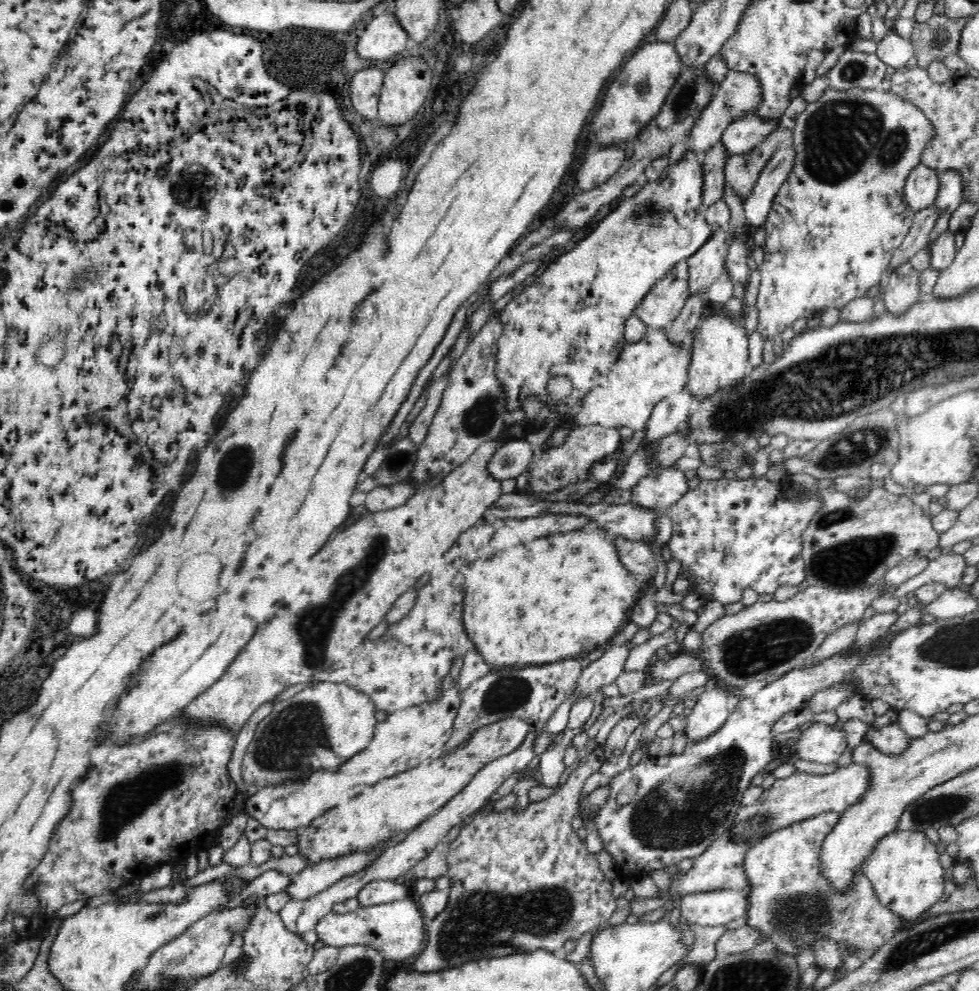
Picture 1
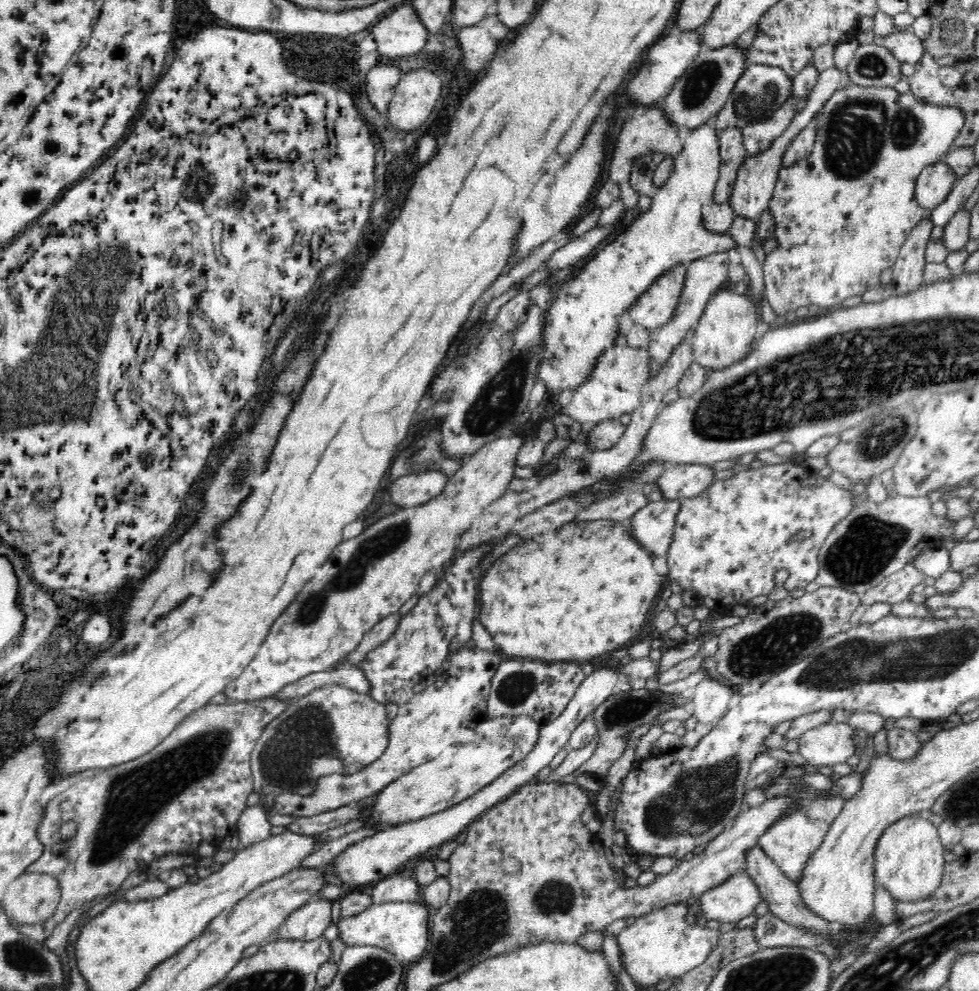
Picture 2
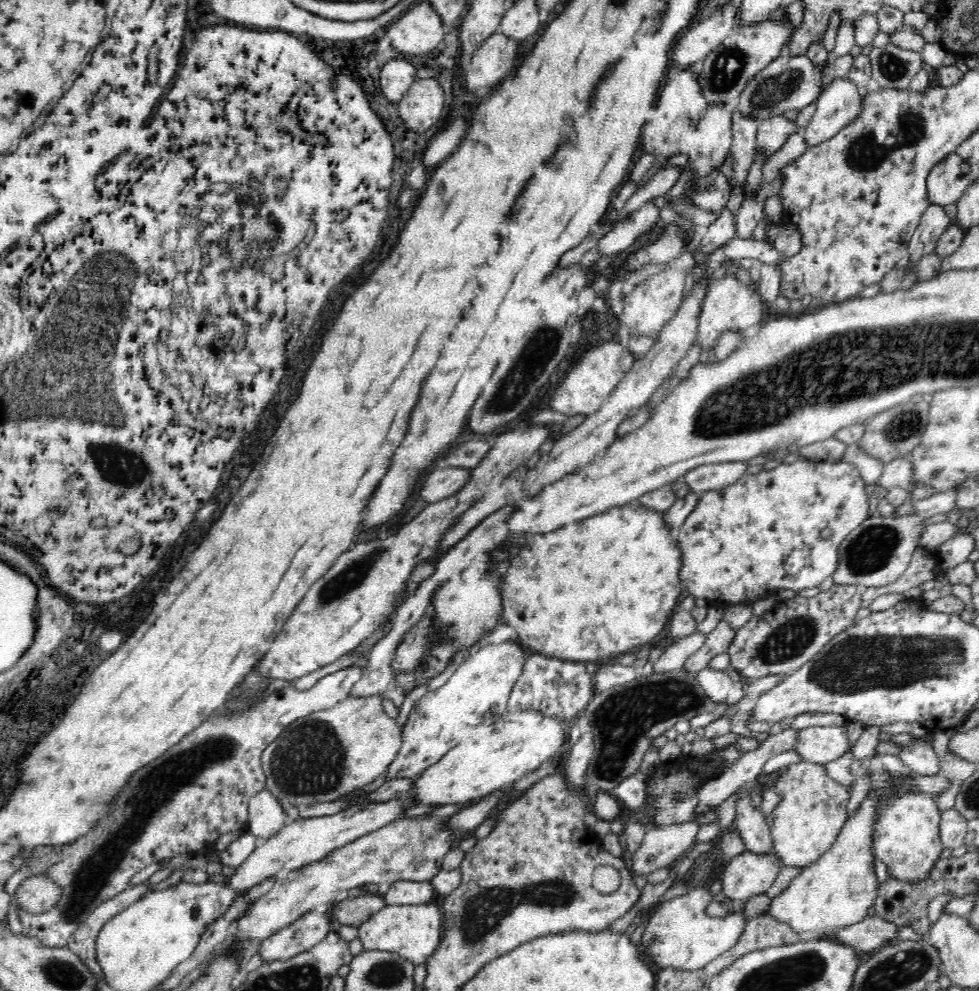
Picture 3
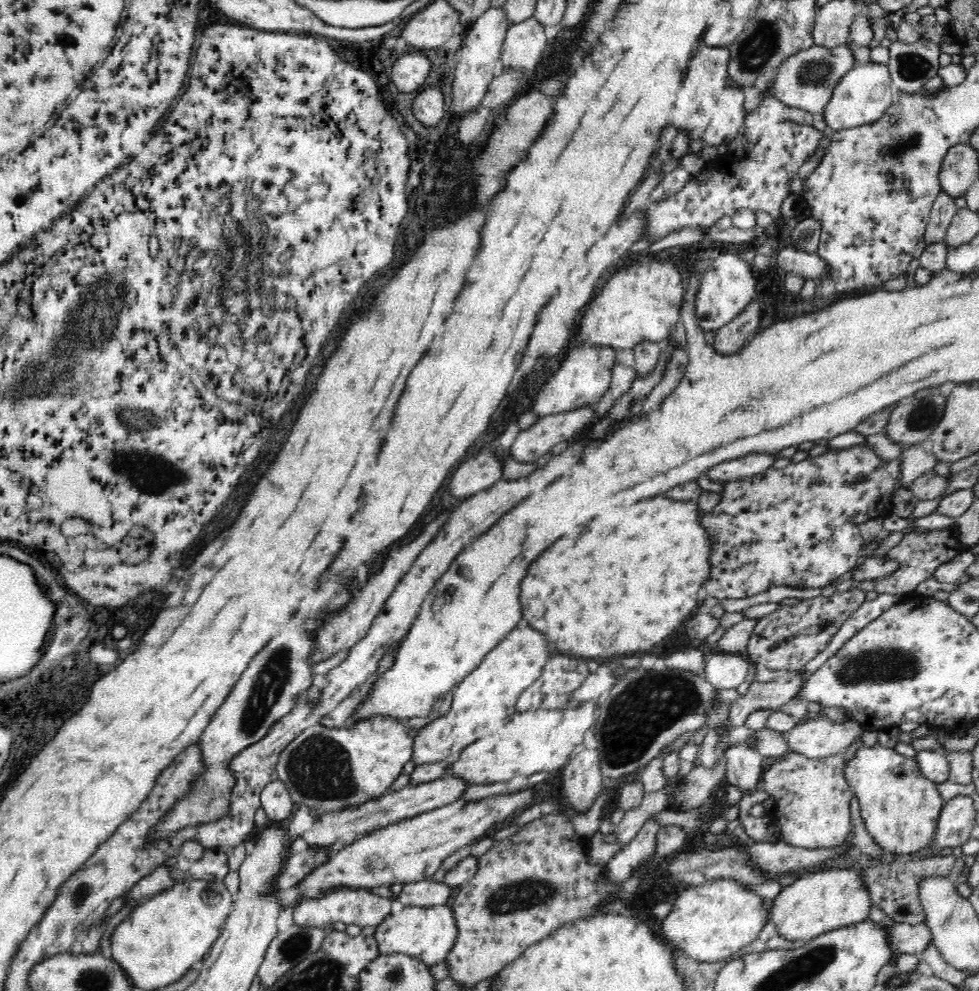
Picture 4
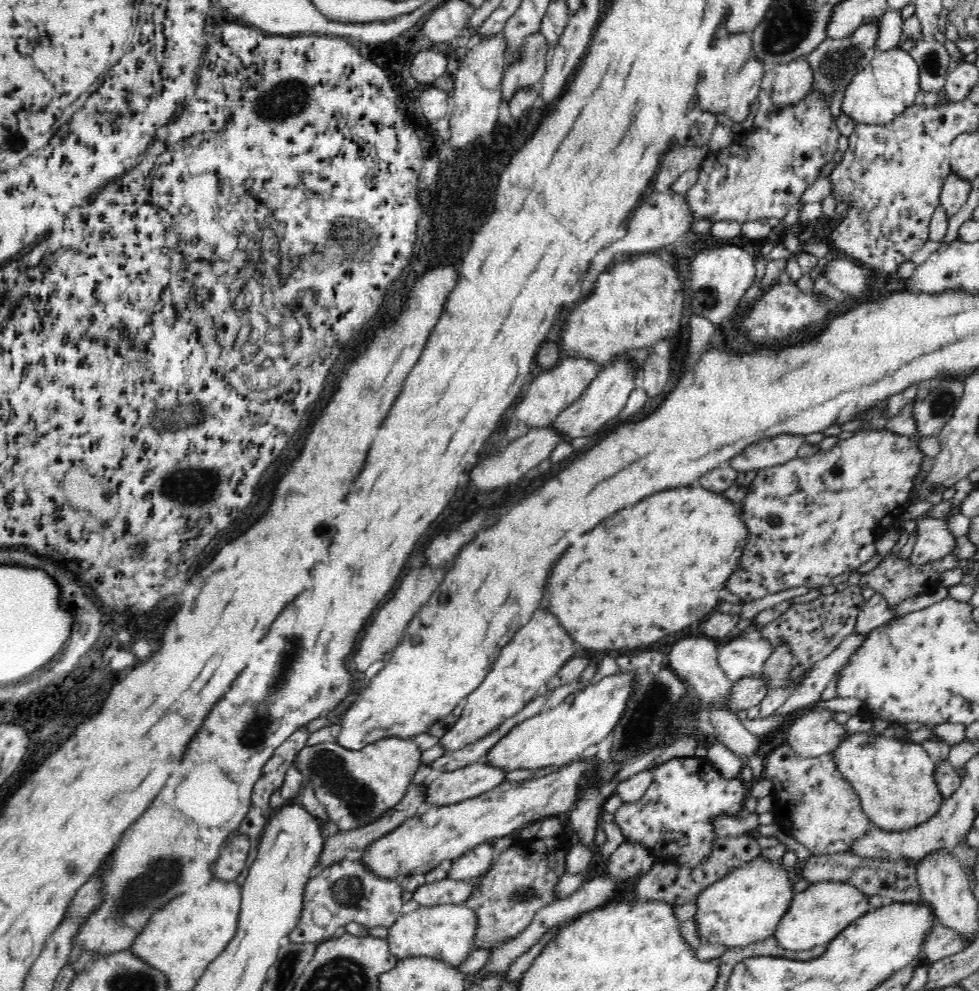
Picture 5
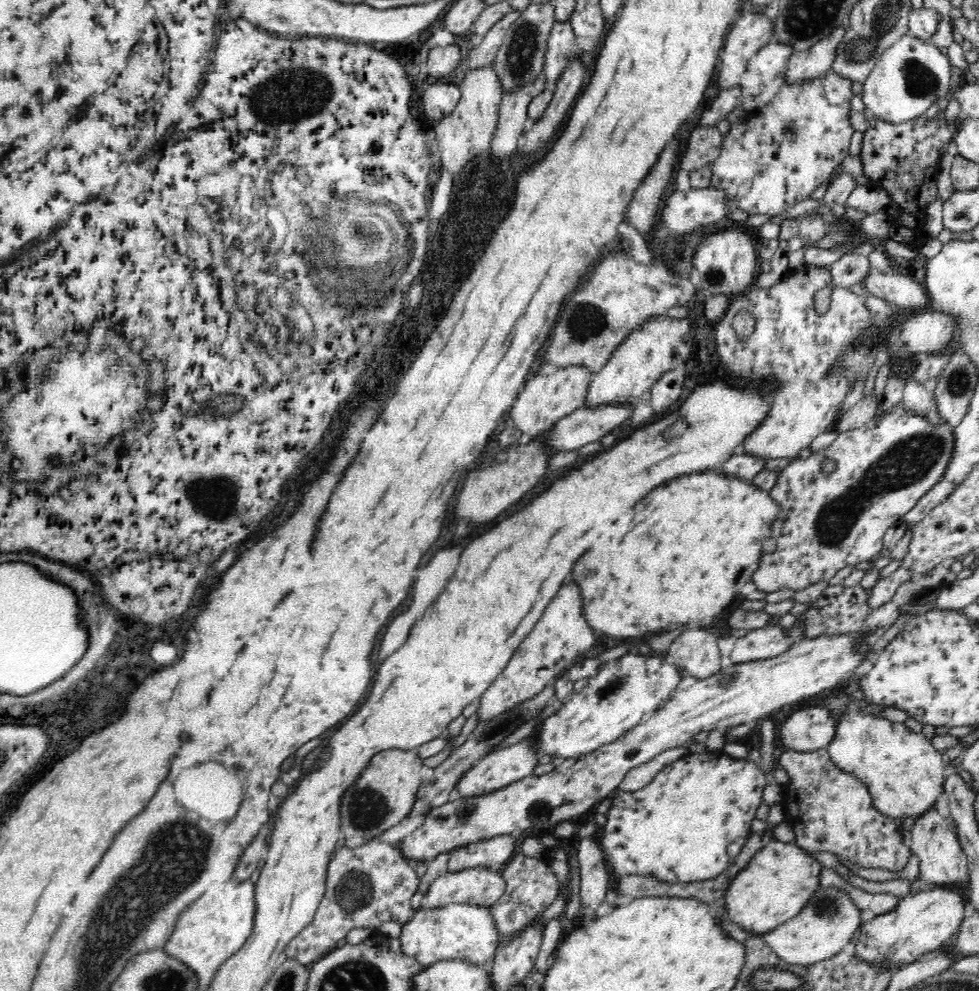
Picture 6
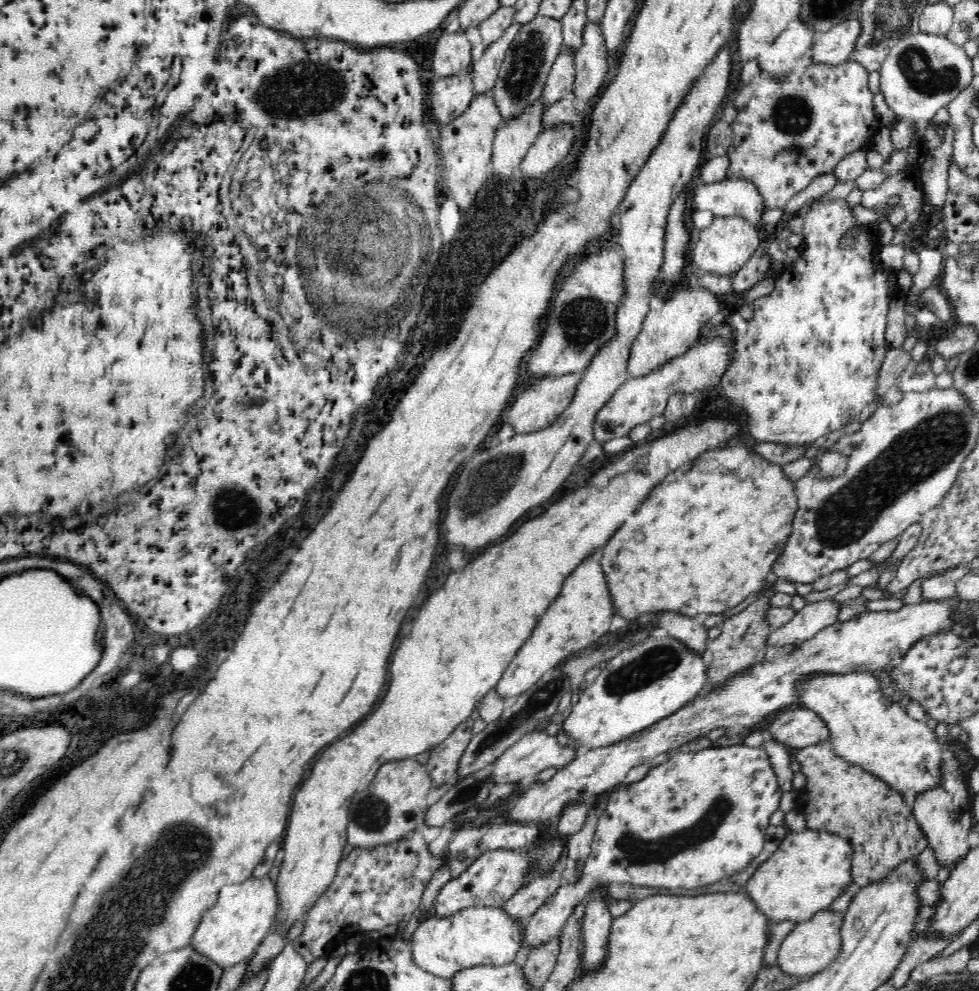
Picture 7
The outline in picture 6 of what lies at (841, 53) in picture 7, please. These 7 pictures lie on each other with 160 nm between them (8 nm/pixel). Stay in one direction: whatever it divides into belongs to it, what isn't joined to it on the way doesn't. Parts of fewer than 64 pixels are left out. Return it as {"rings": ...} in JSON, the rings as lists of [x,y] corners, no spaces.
{"rings":[[[846,26],[838,27],[806,50],[790,54],[789,65],[784,70],[788,84],[816,80],[832,69],[836,48],[846,34]]]}

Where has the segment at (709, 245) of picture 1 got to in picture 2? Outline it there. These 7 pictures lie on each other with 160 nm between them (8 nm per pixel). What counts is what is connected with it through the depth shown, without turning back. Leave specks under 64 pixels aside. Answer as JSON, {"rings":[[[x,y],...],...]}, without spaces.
{"rings":[[[718,252],[718,254],[710,254],[710,256],[693,260],[688,266],[687,273],[685,274],[684,288],[672,318],[664,326],[653,331],[649,345],[646,348],[648,355],[650,355],[649,374],[651,374],[652,379],[658,374],[660,368],[664,368],[664,364],[670,359],[674,348],[684,340],[684,336],[688,334],[688,330],[694,330],[706,308],[707,302],[720,290],[720,286],[726,280],[729,280],[729,262],[730,258],[727,252]]]}

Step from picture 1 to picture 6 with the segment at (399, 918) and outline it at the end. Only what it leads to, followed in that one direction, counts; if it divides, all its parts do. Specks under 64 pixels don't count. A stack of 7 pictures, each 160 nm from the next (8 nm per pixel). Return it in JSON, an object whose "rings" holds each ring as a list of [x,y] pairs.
{"rings":[[[447,904],[442,908],[417,909],[401,931],[400,948],[406,956],[416,959],[424,967],[442,960],[466,961],[468,964],[489,966],[499,948],[500,934],[488,907],[464,904]]]}

